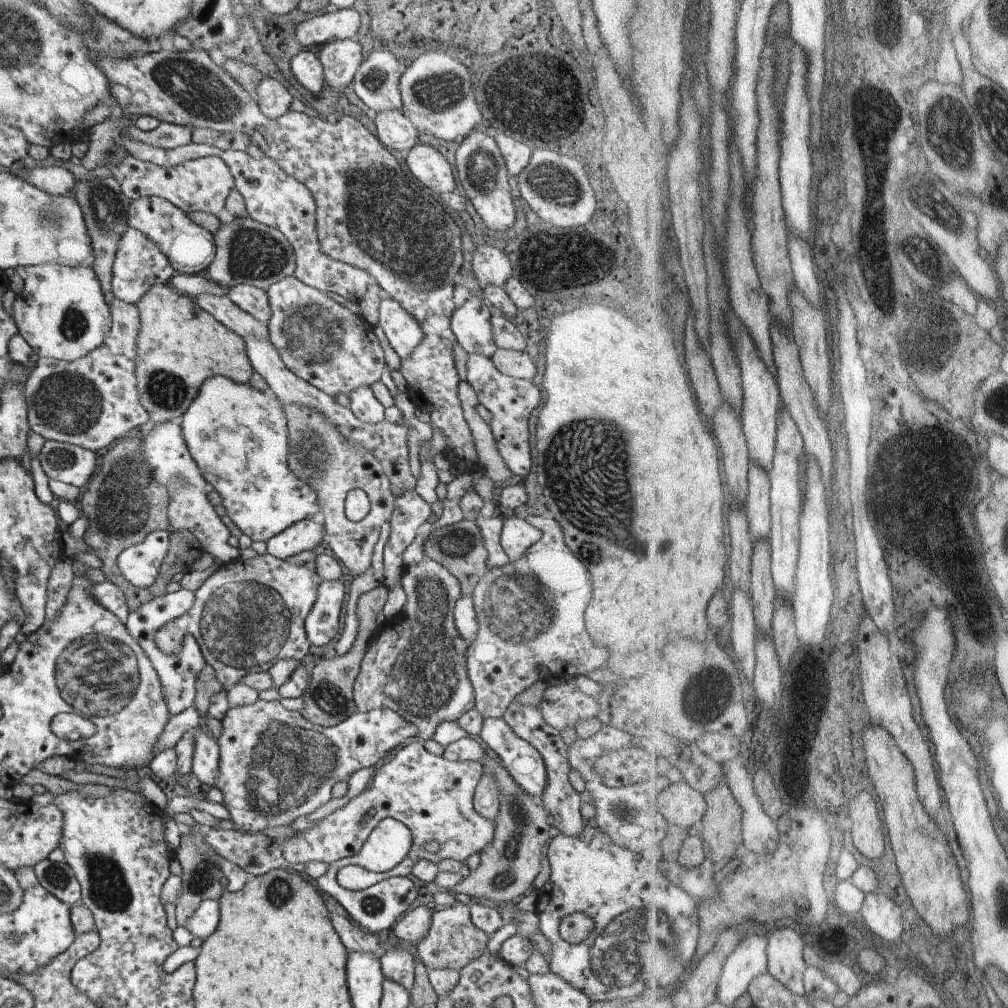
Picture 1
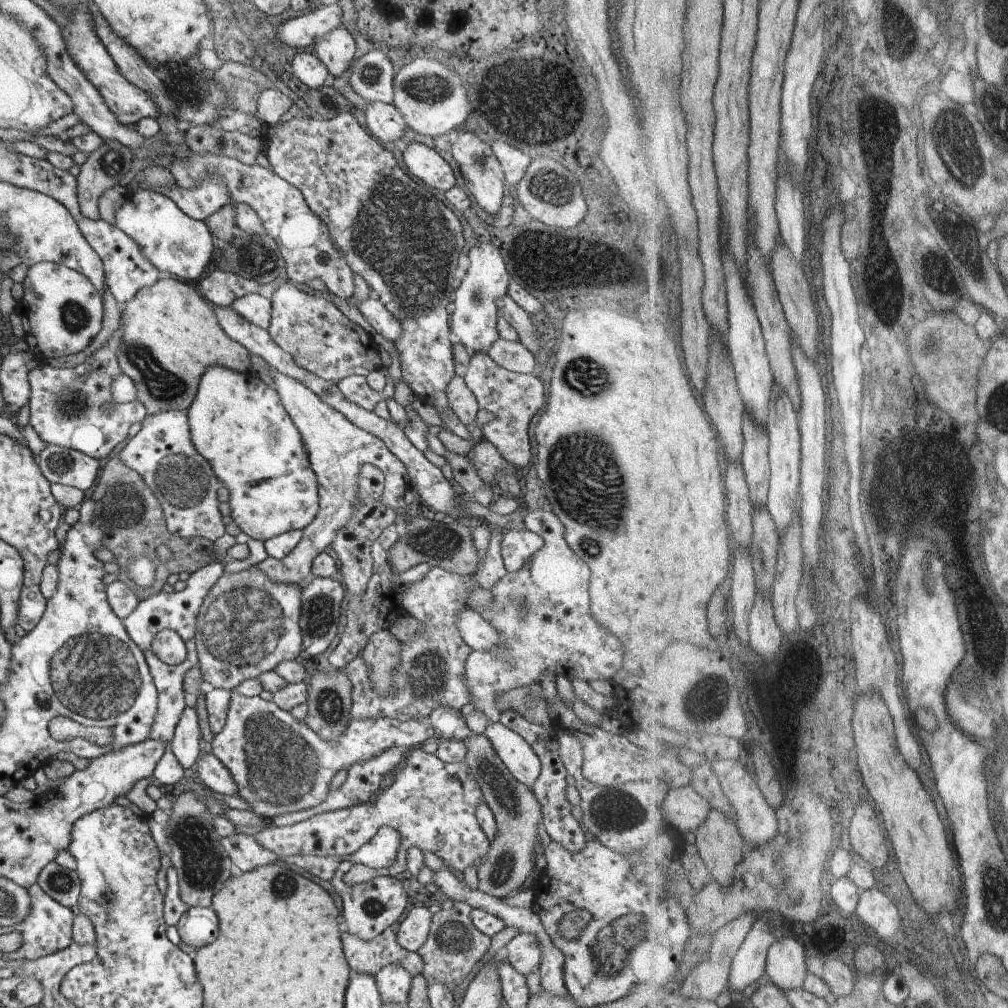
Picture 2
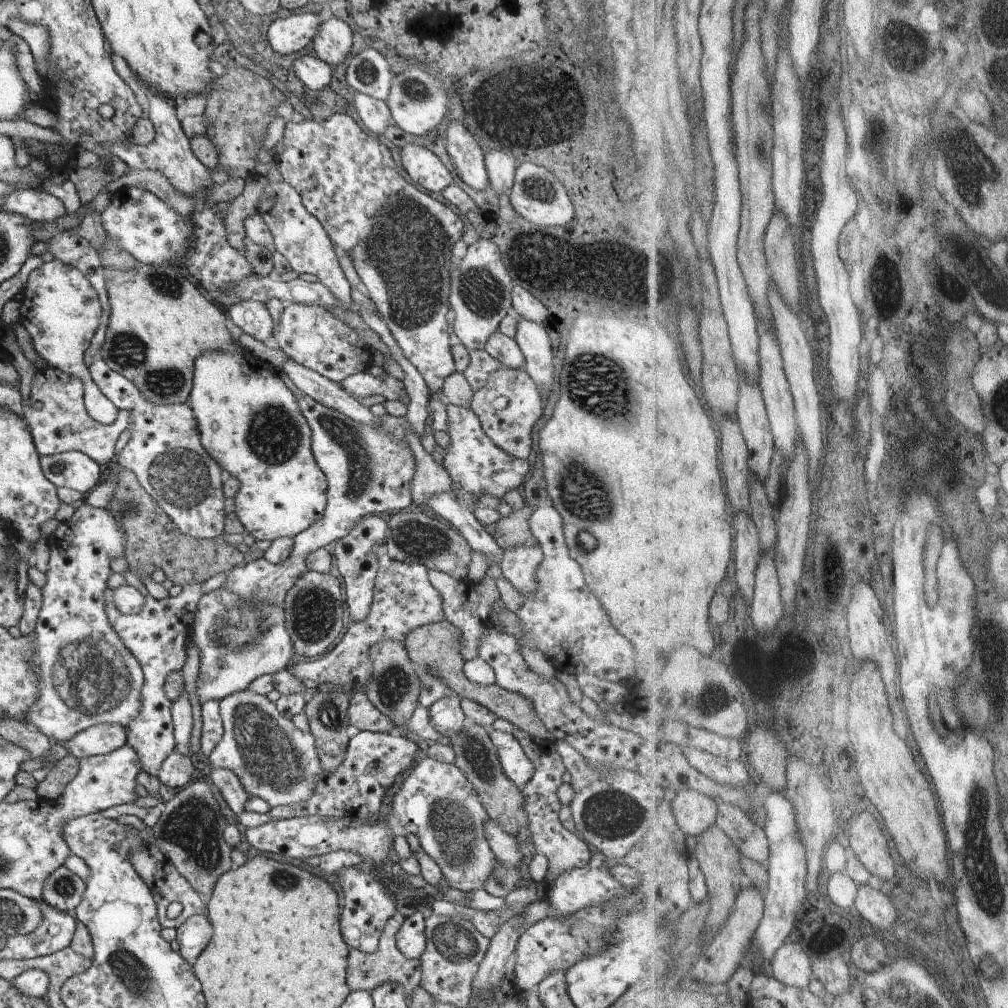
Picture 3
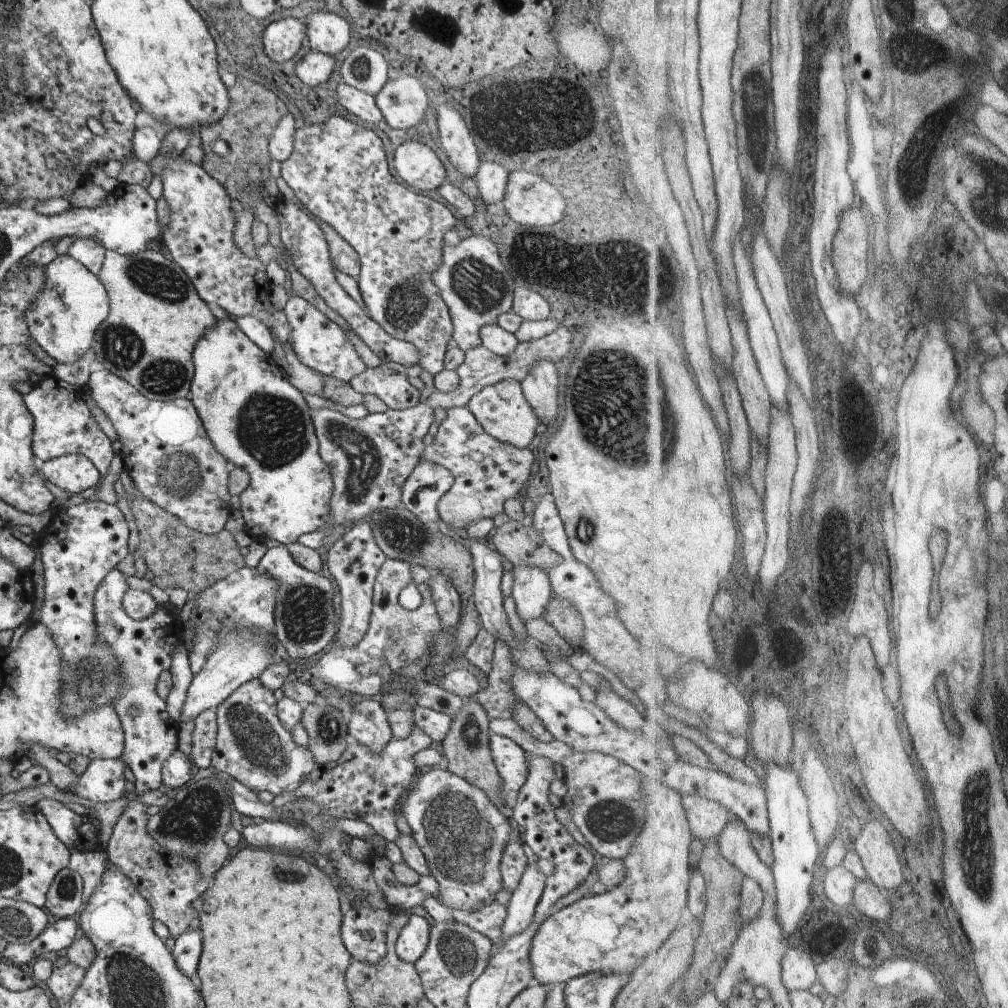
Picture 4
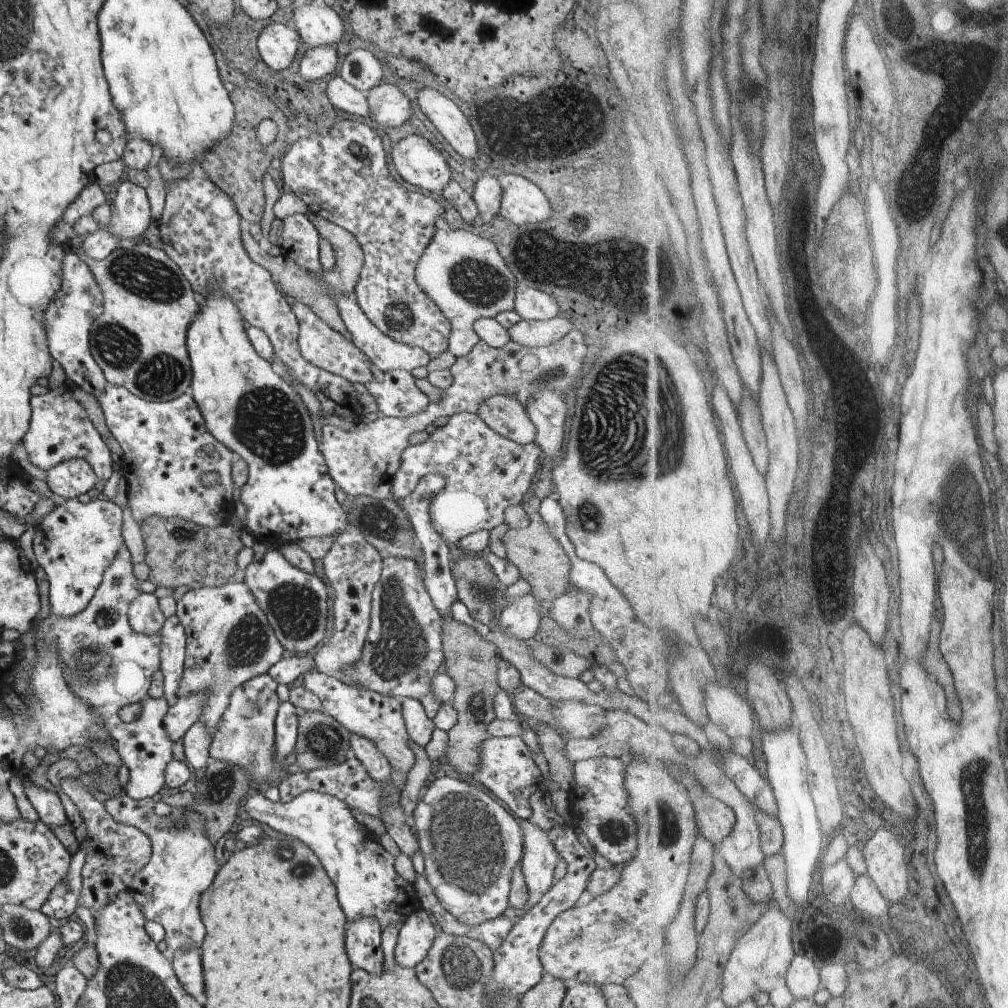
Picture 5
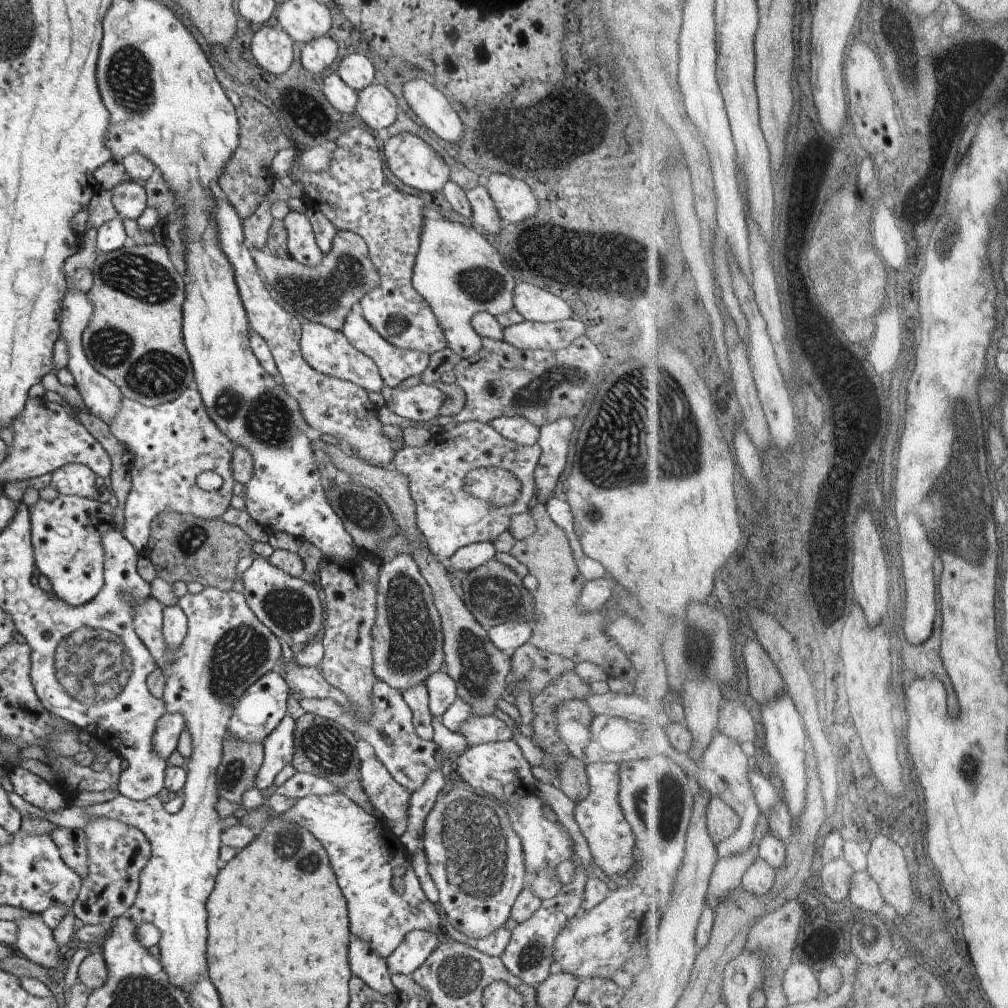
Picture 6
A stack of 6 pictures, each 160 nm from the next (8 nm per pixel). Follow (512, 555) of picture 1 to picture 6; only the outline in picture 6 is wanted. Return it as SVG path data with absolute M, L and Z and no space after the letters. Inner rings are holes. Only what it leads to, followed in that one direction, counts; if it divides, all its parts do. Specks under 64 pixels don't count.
M508 621L488 629L487 635L498 650L513 652L524 643L529 642L533 634L533 626L528 624L527 621Z

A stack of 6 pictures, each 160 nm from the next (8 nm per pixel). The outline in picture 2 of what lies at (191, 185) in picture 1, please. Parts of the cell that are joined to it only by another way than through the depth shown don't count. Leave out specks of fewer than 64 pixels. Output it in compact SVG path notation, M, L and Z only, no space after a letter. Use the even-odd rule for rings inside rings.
M217 170L211 173L213 180L196 188L184 189L175 182L161 192L171 198L190 218L204 221L207 216L220 210L226 203L232 202L221 175Z

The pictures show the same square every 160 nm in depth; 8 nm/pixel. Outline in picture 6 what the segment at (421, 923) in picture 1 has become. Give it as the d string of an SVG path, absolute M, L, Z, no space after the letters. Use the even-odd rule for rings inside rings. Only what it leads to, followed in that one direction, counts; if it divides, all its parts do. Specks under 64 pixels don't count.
M413 930L404 937L398 948L395 948L385 960L387 969L392 975L411 975L424 964L426 958L437 948L437 944L435 934Z

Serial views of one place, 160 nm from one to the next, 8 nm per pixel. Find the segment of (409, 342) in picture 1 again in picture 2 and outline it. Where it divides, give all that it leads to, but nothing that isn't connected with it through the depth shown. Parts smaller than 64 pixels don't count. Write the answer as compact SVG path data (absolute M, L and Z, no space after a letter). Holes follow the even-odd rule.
M353 296L346 300L354 304L366 318L366 322L380 333L386 340L396 342L401 337L403 328L397 318L394 318L390 311L380 302L380 299L367 298L366 300L356 300Z

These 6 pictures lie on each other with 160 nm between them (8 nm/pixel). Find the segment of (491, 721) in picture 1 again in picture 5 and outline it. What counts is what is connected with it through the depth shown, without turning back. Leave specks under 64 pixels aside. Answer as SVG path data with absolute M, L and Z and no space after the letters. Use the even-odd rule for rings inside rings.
M487 737L481 742L477 769L472 775L476 782L486 786L492 796L508 806L518 818L532 816L530 797L542 787L542 775L531 757L531 751L520 737Z

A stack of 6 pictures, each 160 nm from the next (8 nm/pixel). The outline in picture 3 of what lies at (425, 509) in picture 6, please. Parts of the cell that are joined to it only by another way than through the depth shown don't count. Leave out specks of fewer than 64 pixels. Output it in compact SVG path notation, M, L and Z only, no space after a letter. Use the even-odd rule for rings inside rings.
M447 403L447 429L450 442L445 448L443 465L453 482L457 501L470 512L480 505L482 494L490 494L502 500L503 496L522 484L531 470L528 459L519 459L498 448L481 427L478 416L471 408Z

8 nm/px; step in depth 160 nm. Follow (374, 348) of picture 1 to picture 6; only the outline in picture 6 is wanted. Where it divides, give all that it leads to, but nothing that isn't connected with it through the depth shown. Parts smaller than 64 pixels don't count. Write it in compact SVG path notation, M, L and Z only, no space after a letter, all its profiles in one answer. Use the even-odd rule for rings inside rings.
M302 320L302 332L299 340L300 350L304 360L315 370L327 377L348 381L367 392L382 392L384 386L376 363L357 348L343 335L327 326L312 321Z

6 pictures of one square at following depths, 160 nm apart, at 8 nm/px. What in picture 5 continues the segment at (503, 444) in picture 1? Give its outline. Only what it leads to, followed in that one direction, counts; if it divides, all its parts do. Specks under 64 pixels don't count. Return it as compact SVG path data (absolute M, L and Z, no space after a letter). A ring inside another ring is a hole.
M494 395L476 413L493 431L518 444L534 443L536 427L520 401L507 395Z

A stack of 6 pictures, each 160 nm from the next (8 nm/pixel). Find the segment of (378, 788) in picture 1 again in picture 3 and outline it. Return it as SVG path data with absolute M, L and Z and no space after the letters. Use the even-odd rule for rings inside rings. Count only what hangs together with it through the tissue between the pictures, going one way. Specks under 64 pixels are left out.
M427 757L414 766L394 796L392 811L385 819L356 820L353 816L329 819L331 822L323 822L318 815L308 815L268 821L246 829L246 843L260 853L284 854L292 860L303 861L342 849L364 858L356 868L376 872L388 856L394 838L414 833L424 853L437 862L446 884L466 893L484 888L498 862L485 835L484 825L492 821L486 816L475 788L453 762L443 763Z

